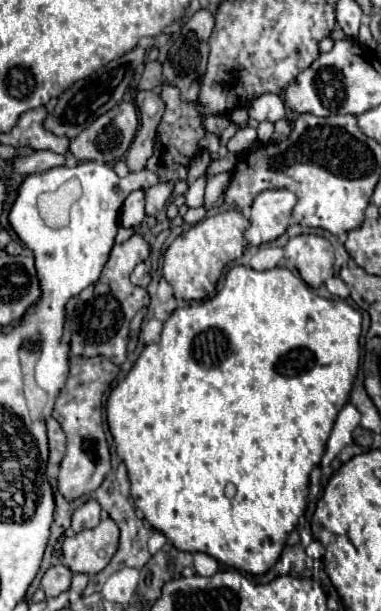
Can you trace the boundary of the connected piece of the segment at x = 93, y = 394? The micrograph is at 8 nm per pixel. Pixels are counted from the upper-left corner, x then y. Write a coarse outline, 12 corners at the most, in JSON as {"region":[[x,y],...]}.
{"region":[[70,355],[52,417],[68,435],[58,489],[100,487],[110,465],[102,397],[106,357]]}

